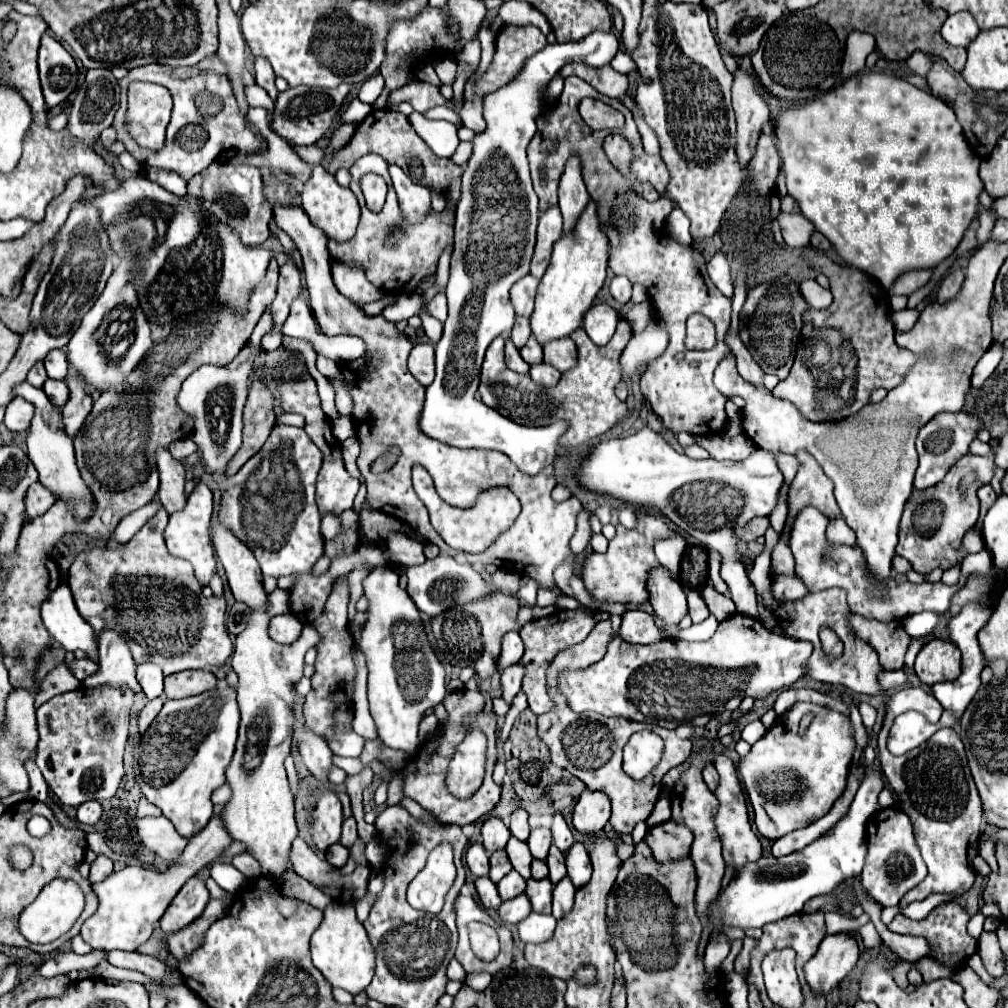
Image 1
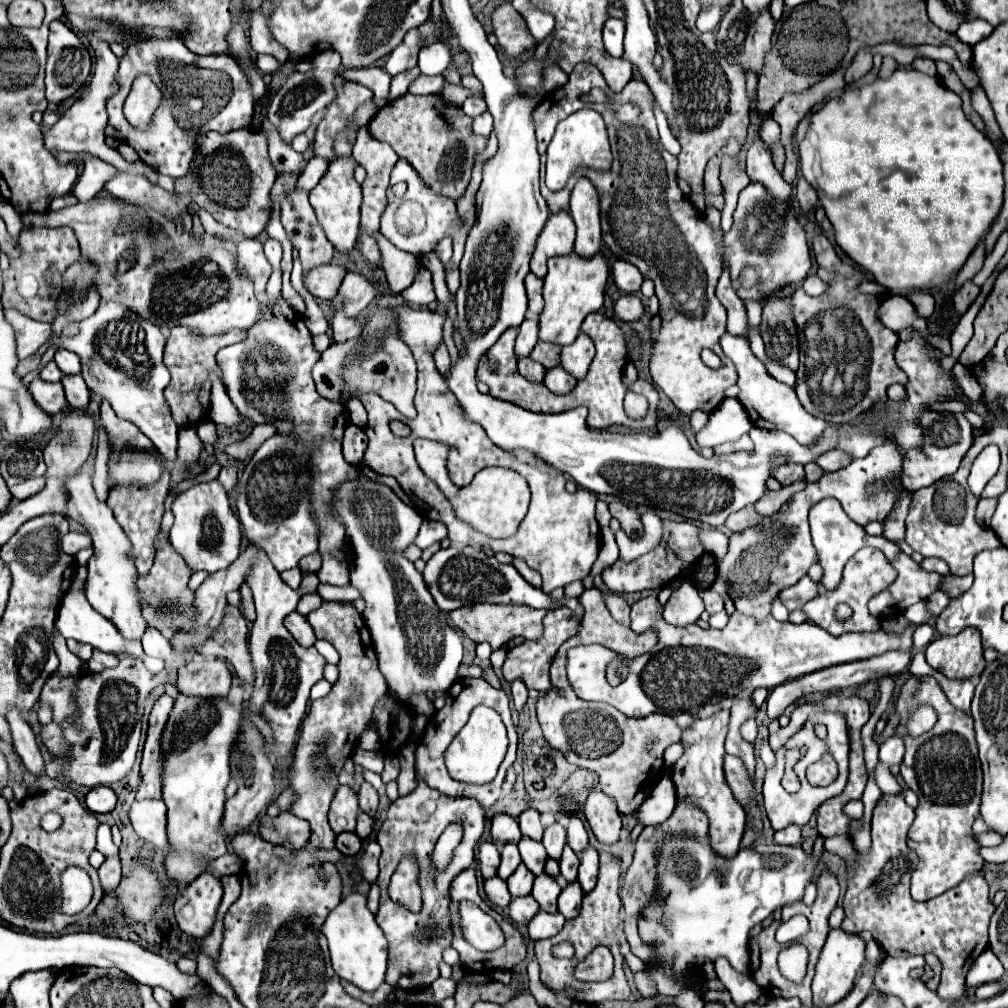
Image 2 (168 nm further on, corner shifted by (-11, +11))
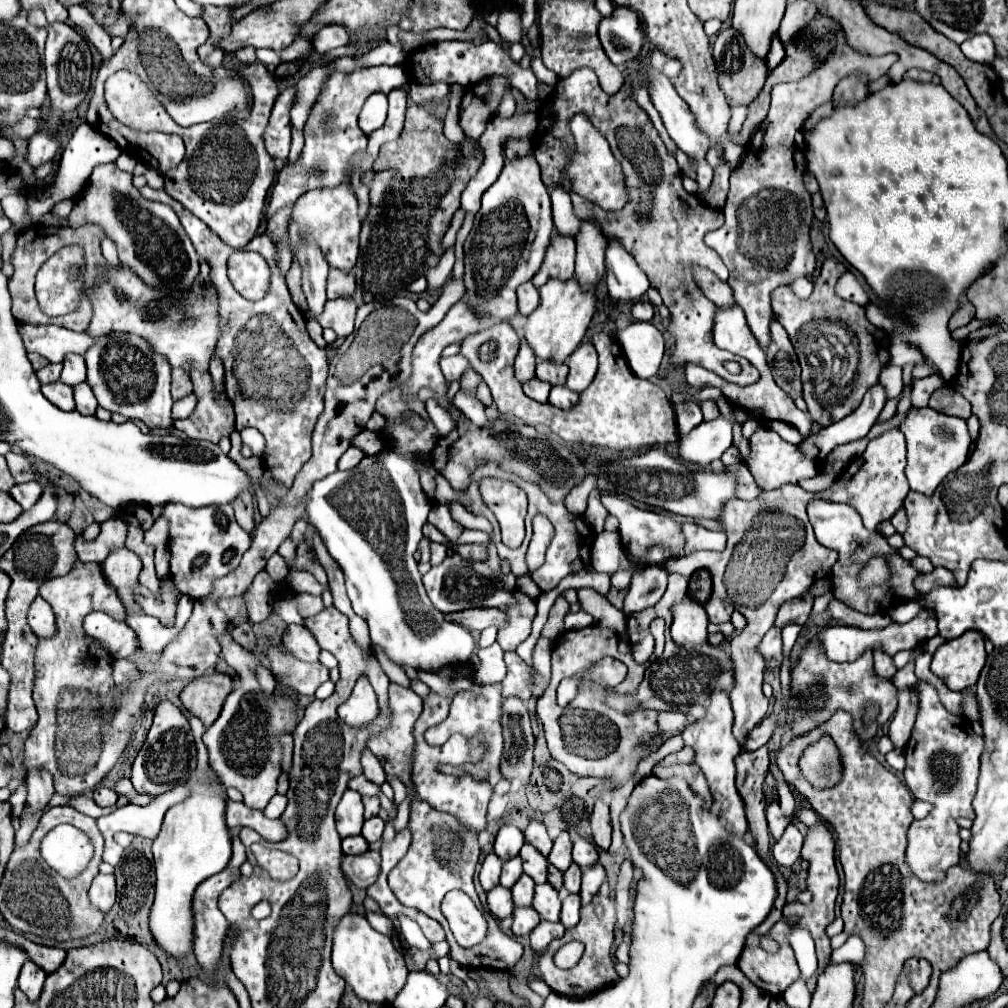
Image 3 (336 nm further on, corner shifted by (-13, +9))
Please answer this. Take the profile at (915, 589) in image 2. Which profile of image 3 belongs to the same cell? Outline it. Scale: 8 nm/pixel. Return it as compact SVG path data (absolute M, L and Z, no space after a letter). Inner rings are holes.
M813 498L807 504L807 514L809 514L809 522L815 530L817 540L839 552L839 560L831 570L831 582L833 582L833 596L841 602L845 602L847 606L863 612L863 614L875 614L881 608L887 610L895 604L901 604L905 600L913 600L917 598L917 590L913 588L913 578L917 576L915 568L911 568L911 564L907 560L903 560L887 542L879 532L869 532L865 530L861 516L857 514L857 510L849 504L839 504L839 502L829 502L829 500L821 500L821 498ZM871 556L883 556L887 558L887 564L891 566L891 578L887 582L883 582L883 586L859 586L859 570L863 570L863 566L869 562Z

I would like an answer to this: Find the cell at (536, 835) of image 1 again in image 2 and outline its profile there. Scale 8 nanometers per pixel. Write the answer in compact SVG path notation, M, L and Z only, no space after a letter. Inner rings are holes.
M553 824L549 828L545 828L545 834L543 834L543 846L547 850L547 854L555 860L561 858L561 852L563 852L563 846L565 846L565 828L561 824Z

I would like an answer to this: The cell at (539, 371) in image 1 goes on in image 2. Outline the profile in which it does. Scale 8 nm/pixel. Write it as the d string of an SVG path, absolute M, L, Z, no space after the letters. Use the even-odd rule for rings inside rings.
M557 366L557 368L549 368L547 372L545 372L545 386L551 390L551 392L557 392L557 394L567 394L567 392L571 392L573 388L575 388L575 384L577 384L577 380L569 374L569 372L565 372L565 368L561 368L561 366Z

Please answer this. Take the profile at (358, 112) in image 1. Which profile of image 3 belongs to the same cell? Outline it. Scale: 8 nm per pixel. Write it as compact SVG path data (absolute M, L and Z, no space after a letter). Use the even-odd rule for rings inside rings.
M371 66L371 68L357 68L353 72L341 72L341 70L331 70L331 76L325 80L315 106L309 112L309 118L305 122L305 148L301 152L301 158L293 164L285 164L277 176L277 182L271 192L269 208L265 218L269 220L275 210L281 210L283 206L291 206L299 196L303 196L309 190L315 188L325 188L325 186L339 186L349 180L355 154L363 152L367 148L367 136L363 130L357 126L359 112L363 108L363 102L373 94L373 92L384 92L388 94L391 90L405 86L407 84L407 74L403 66ZM333 110L335 112L335 122L333 130L325 132L323 130L323 114Z

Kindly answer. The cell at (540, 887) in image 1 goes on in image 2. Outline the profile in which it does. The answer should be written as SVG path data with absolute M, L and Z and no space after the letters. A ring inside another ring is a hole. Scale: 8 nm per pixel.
M541 874L535 878L535 884L533 884L533 898L539 902L541 910L545 912L551 912L555 914L557 912L557 898L559 898L559 892L561 892L561 886L557 884L557 880L549 874Z

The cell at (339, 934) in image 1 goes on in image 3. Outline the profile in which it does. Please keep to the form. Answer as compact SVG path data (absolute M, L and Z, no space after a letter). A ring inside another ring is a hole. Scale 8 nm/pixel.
M345 916L335 928L333 936L333 968L351 986L351 990L365 1002L391 1004L407 980L407 966L403 954L395 950L389 936L379 934L365 916Z

